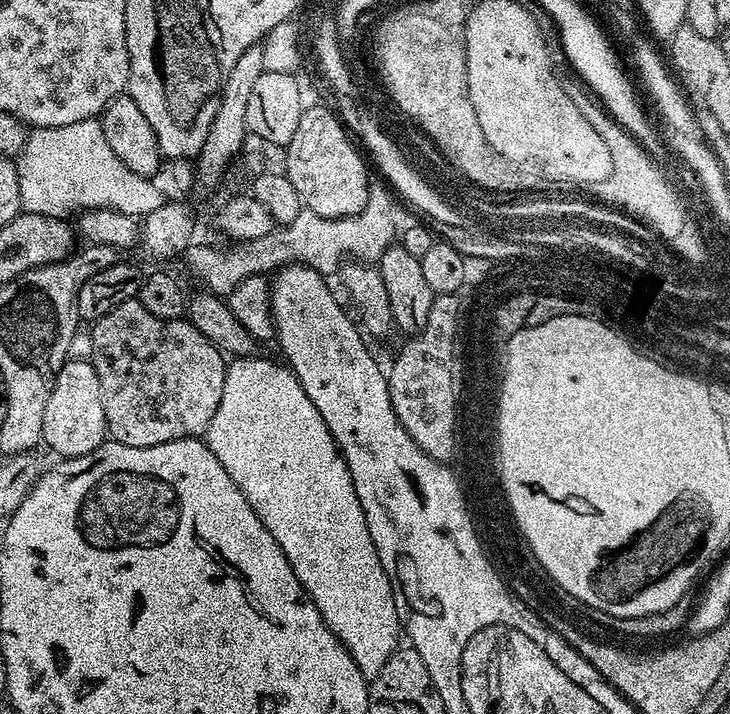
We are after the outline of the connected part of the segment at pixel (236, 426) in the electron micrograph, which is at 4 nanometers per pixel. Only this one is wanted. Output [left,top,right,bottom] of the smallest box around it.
[206,358,402,678]

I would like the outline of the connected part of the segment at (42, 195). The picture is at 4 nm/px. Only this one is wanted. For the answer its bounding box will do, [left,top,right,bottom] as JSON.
[16,119,142,218]

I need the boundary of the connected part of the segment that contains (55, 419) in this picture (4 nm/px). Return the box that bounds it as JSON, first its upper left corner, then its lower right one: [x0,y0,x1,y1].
[42,358,107,457]

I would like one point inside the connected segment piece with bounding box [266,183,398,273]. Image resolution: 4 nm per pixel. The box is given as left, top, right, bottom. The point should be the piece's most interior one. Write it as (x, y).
(309, 239)

